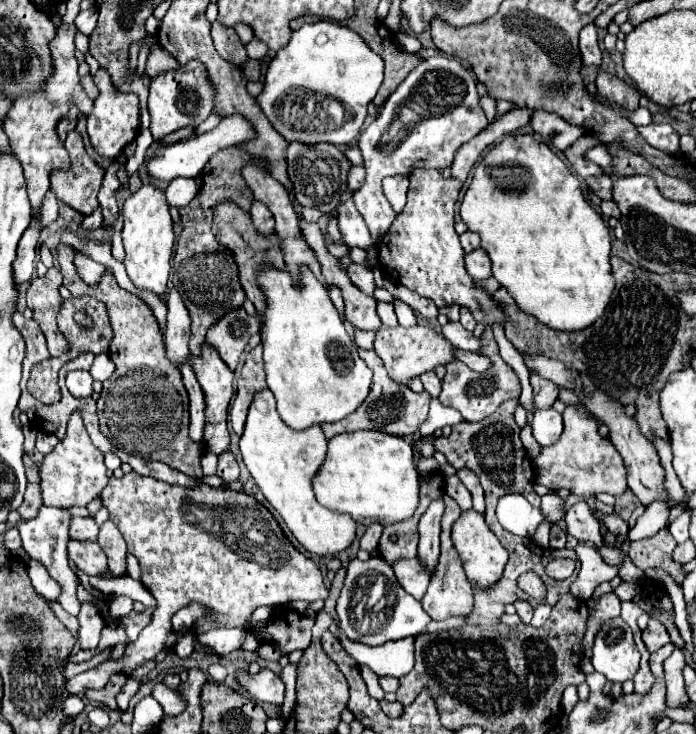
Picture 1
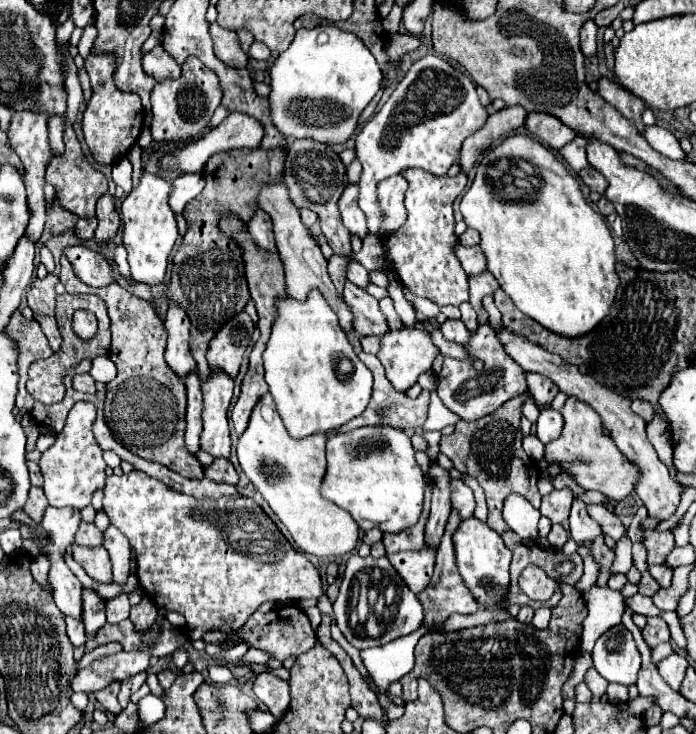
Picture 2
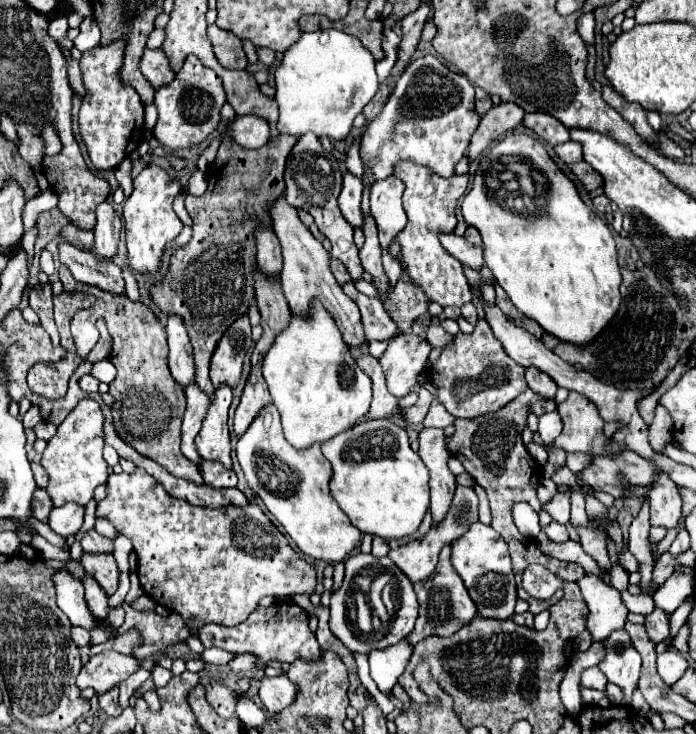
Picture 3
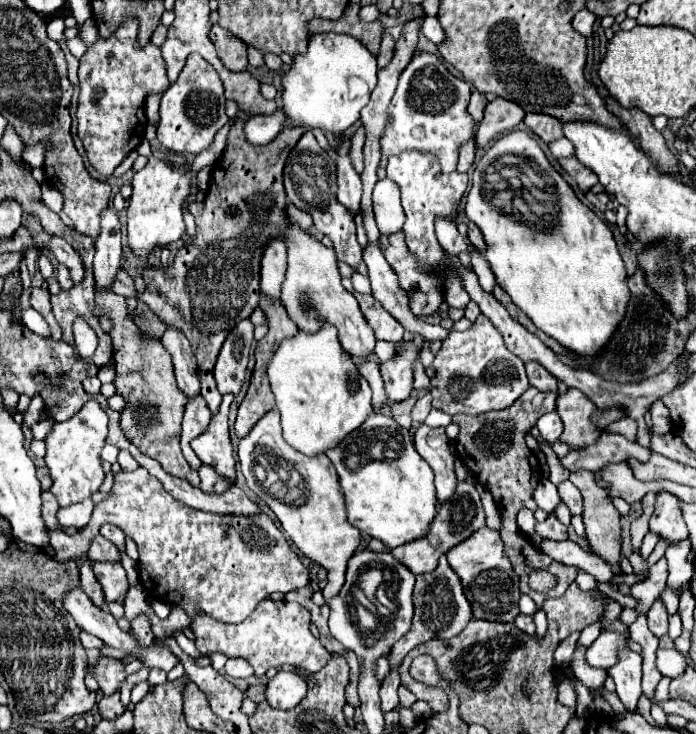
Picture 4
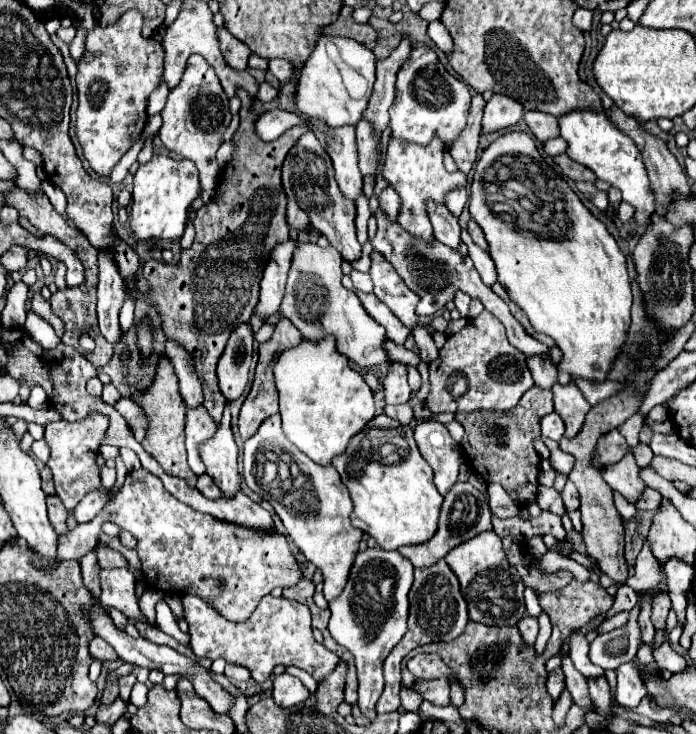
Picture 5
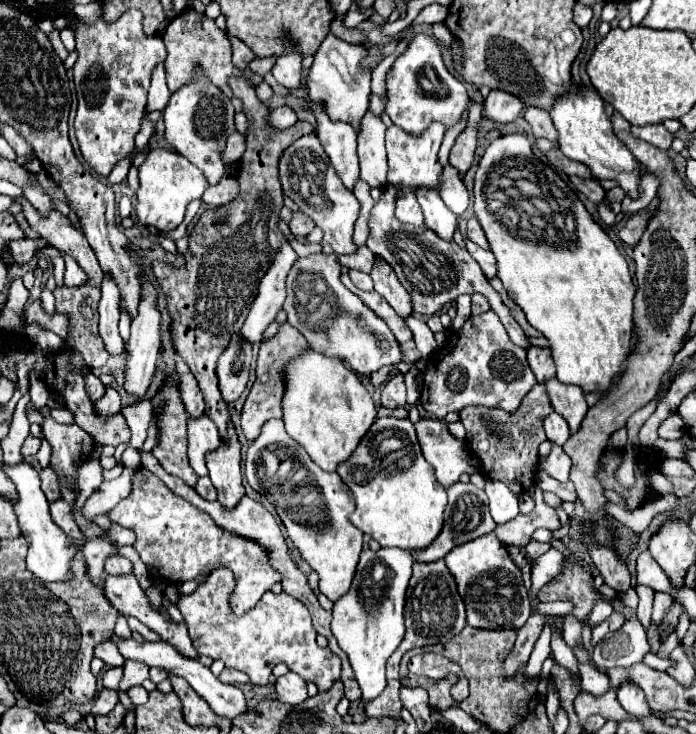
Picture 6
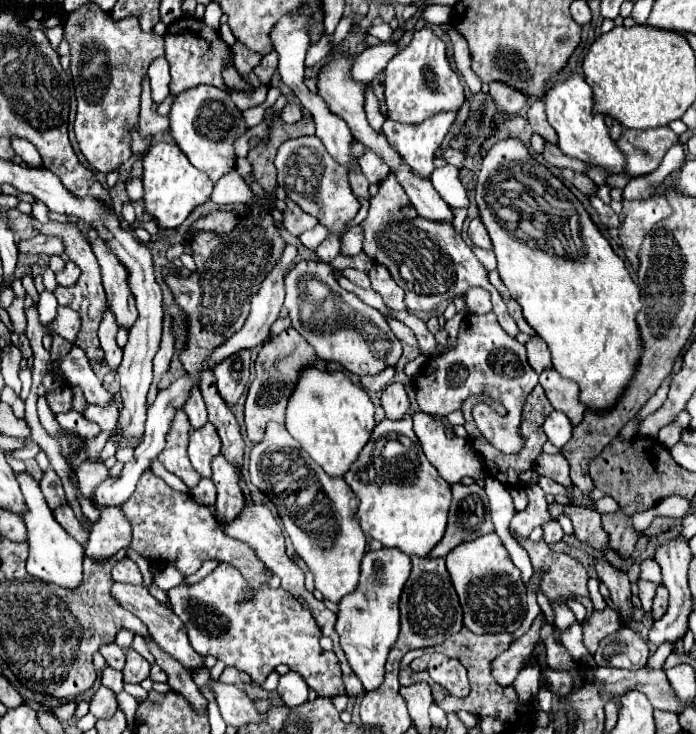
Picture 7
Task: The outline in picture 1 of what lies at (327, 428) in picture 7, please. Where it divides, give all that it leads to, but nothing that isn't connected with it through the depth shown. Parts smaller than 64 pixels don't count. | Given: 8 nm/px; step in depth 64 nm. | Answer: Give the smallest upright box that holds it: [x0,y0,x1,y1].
[260,268,372,430]

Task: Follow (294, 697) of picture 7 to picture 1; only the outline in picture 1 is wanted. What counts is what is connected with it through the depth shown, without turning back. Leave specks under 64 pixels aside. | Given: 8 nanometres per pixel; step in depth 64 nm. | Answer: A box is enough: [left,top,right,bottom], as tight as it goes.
[238,668,284,706]

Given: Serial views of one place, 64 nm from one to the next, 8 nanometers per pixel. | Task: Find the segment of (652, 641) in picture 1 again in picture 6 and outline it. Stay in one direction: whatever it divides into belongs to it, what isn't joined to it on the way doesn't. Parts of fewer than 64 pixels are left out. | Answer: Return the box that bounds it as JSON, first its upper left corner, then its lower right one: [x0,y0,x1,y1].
[652,592,672,624]

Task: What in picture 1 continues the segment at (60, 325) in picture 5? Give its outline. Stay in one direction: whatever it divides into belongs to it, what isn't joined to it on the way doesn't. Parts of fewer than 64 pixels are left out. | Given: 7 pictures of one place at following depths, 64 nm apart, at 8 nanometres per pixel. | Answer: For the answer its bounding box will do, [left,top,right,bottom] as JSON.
[26,268,64,356]

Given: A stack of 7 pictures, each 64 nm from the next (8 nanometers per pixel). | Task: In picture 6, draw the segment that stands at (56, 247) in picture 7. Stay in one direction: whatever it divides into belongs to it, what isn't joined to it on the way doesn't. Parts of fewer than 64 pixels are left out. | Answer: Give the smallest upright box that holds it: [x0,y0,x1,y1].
[10,238,52,262]

